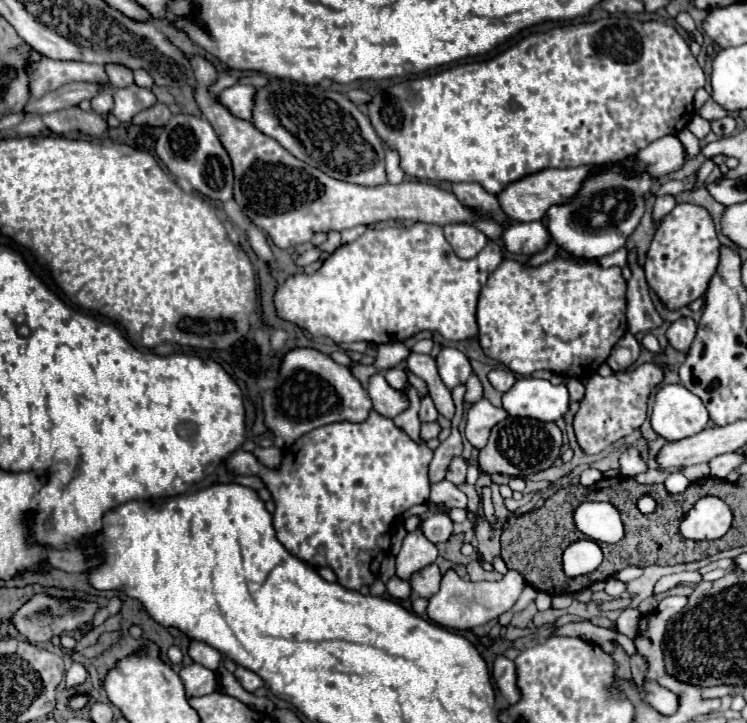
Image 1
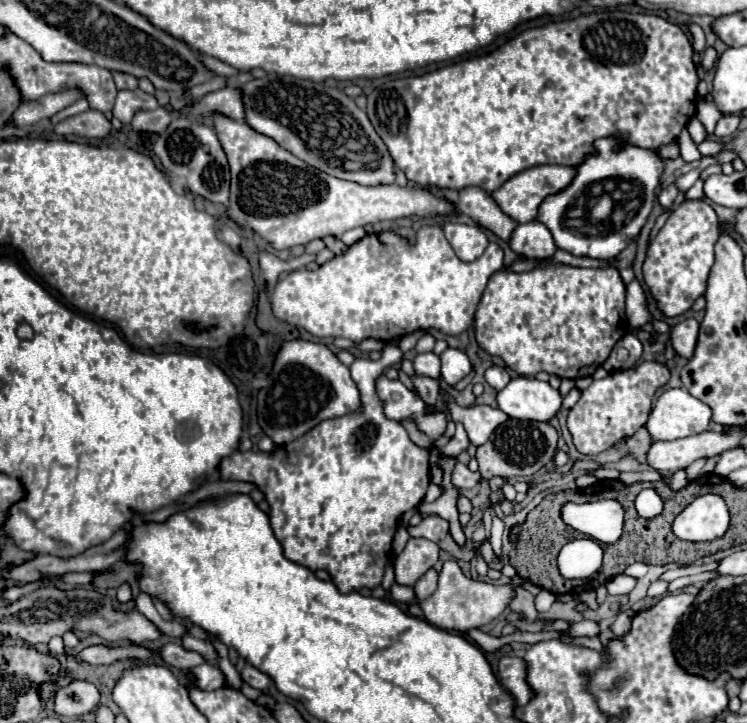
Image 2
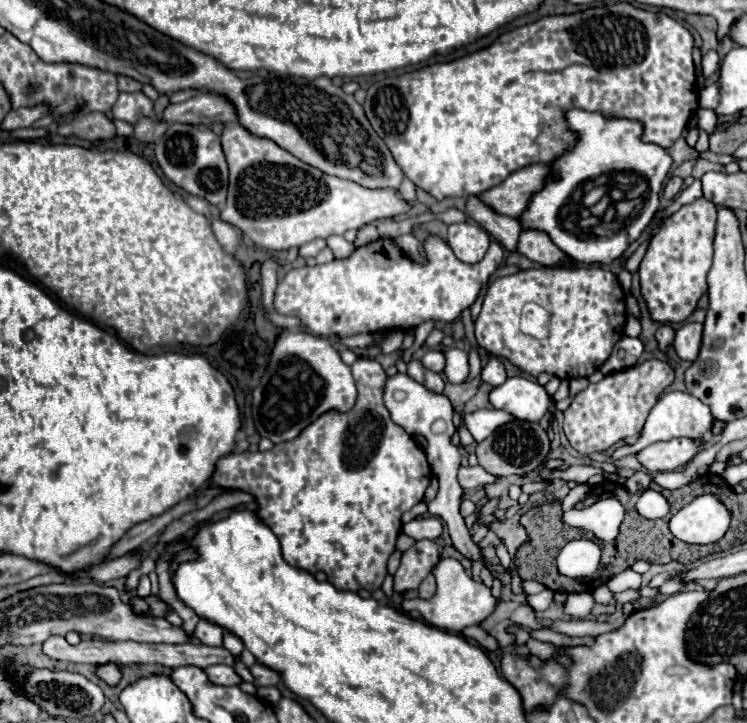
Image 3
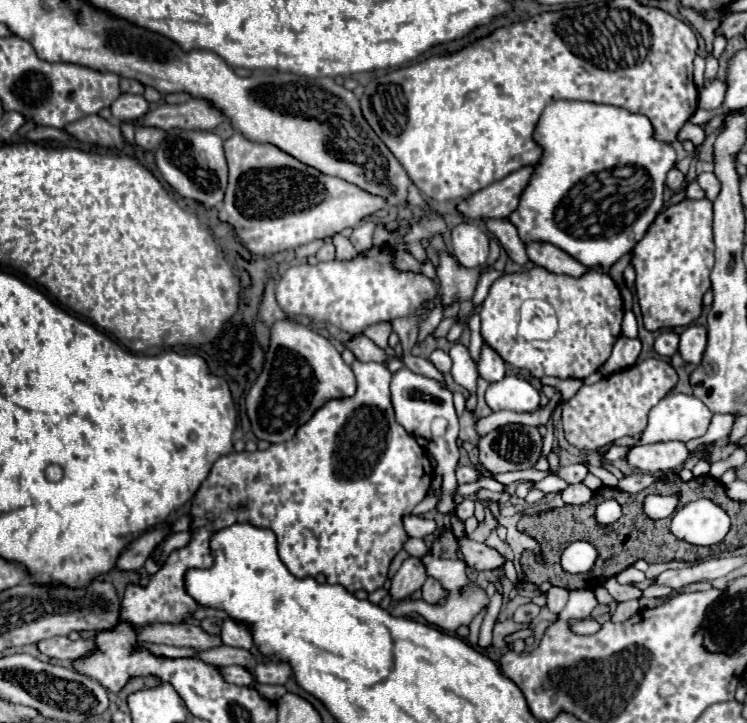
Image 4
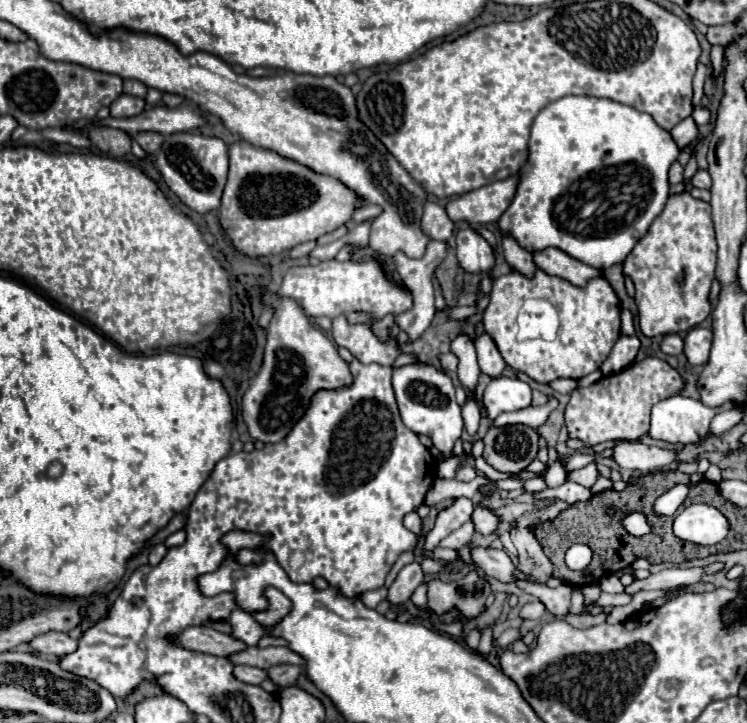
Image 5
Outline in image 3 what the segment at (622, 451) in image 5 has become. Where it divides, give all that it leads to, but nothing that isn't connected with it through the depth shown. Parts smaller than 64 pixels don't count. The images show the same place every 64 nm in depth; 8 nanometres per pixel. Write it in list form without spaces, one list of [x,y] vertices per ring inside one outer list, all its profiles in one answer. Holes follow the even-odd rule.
[[[674,438],[668,442],[656,442],[652,446],[646,446],[636,454],[638,462],[650,472],[674,472],[684,468],[696,454],[698,440],[688,438]]]

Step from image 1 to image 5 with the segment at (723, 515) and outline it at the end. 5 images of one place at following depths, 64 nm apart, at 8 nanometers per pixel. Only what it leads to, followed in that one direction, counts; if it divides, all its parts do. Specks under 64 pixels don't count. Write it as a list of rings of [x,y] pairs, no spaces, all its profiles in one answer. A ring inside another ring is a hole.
[[[692,504],[674,520],[674,534],[694,544],[718,544],[728,531],[724,514],[708,504]]]

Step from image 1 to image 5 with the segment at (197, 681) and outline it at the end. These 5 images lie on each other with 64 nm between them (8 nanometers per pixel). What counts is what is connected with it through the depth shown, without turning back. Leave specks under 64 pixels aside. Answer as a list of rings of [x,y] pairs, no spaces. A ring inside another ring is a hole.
[[[240,664],[240,666],[234,666],[234,676],[238,680],[244,680],[246,684],[262,684],[264,680],[268,680],[268,670]]]

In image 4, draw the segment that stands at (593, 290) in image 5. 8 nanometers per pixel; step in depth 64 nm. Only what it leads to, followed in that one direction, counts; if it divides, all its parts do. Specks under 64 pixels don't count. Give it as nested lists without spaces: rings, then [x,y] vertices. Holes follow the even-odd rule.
[[[534,266],[518,274],[490,270],[480,277],[472,302],[474,307],[484,302],[480,316],[475,314],[468,324],[471,332],[468,349],[473,360],[478,362],[484,338],[484,342],[490,344],[502,356],[504,362],[508,362],[514,368],[528,370],[538,380],[544,376],[582,380],[592,372],[596,372],[608,360],[612,346],[620,336],[620,324],[624,314],[620,292],[604,270],[590,270],[582,278],[552,274],[540,266]],[[526,298],[546,298],[554,306],[560,326],[552,340],[528,342],[516,336],[518,310]],[[480,318],[482,318],[482,336]]]

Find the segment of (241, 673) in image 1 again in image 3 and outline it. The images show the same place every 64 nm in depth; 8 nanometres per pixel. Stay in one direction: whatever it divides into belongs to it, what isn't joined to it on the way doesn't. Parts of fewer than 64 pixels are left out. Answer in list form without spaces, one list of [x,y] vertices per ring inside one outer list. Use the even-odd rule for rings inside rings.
[[[256,662],[250,670],[254,674],[254,684],[256,686],[278,686],[282,682],[282,678],[280,678],[280,674],[276,670],[272,670],[272,668],[268,668],[268,666],[260,664],[260,662]]]

